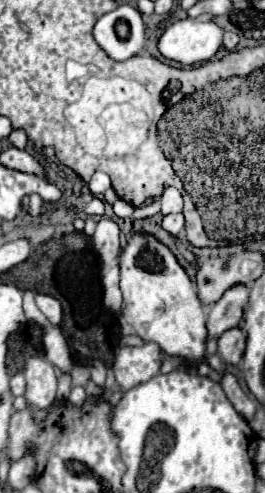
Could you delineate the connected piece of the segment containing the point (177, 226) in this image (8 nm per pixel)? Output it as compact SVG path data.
M166 214L162 220L162 228L168 230L172 236L178 236L184 230L184 216L182 214Z

